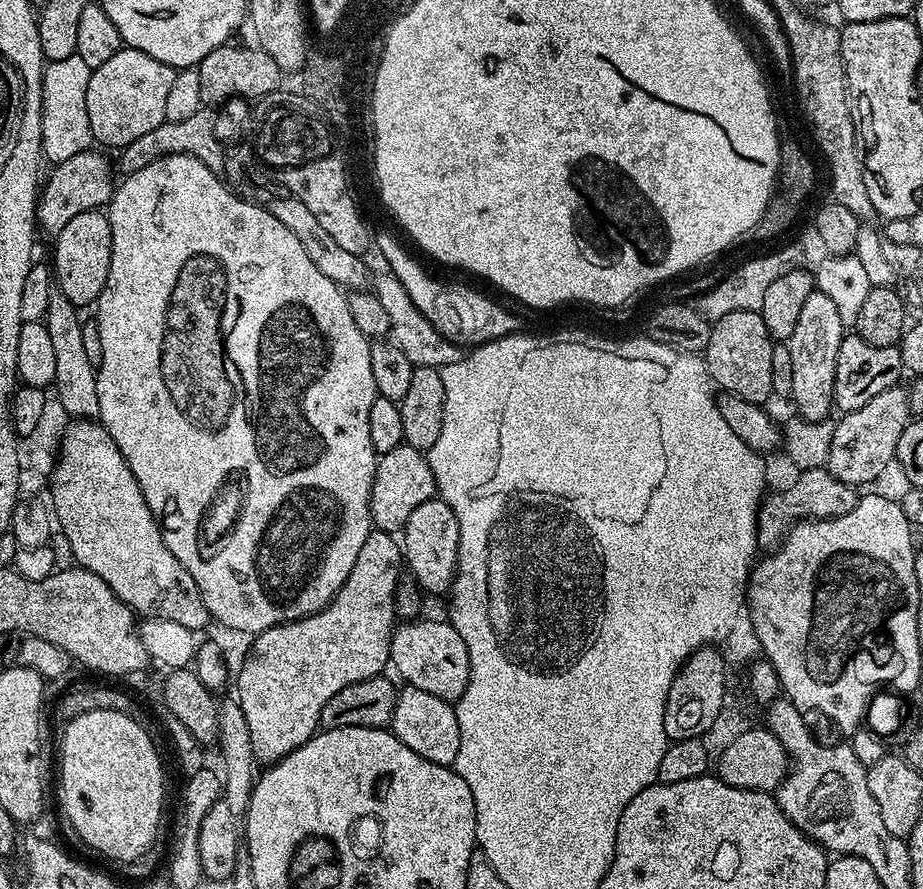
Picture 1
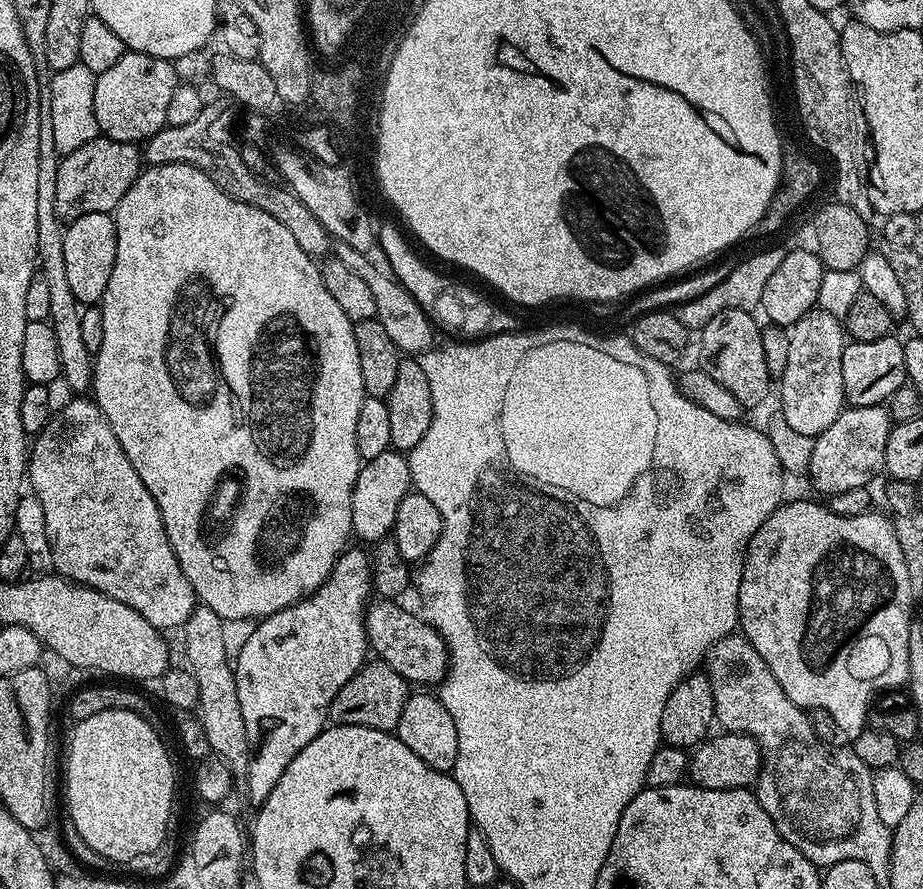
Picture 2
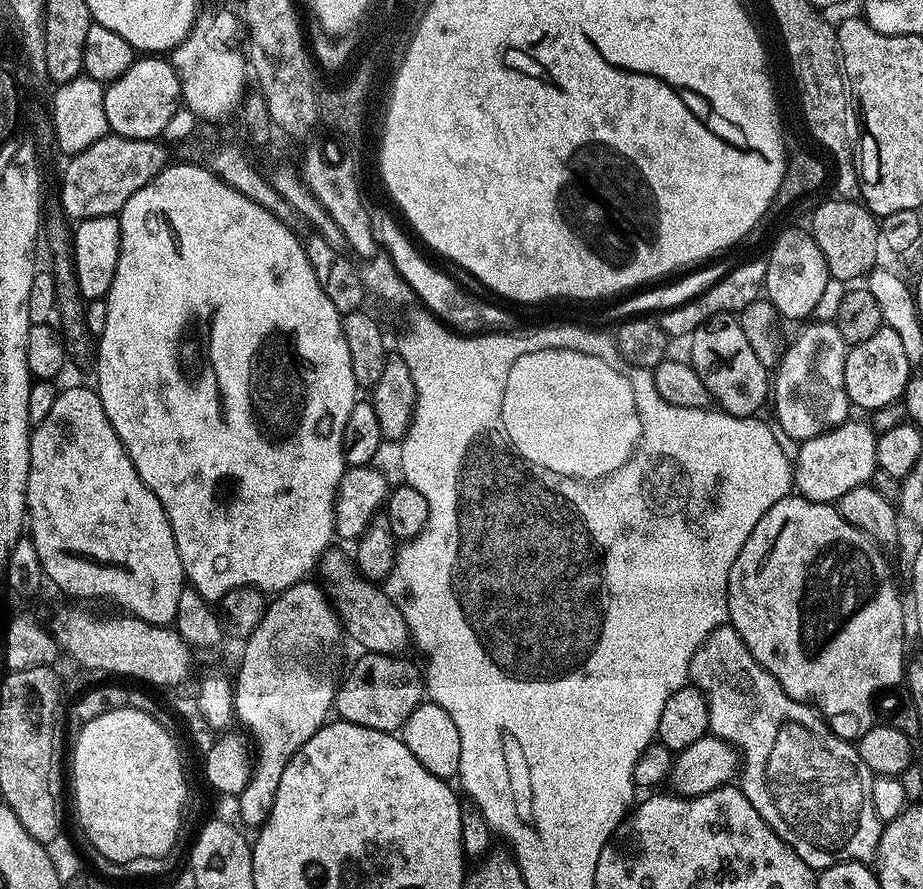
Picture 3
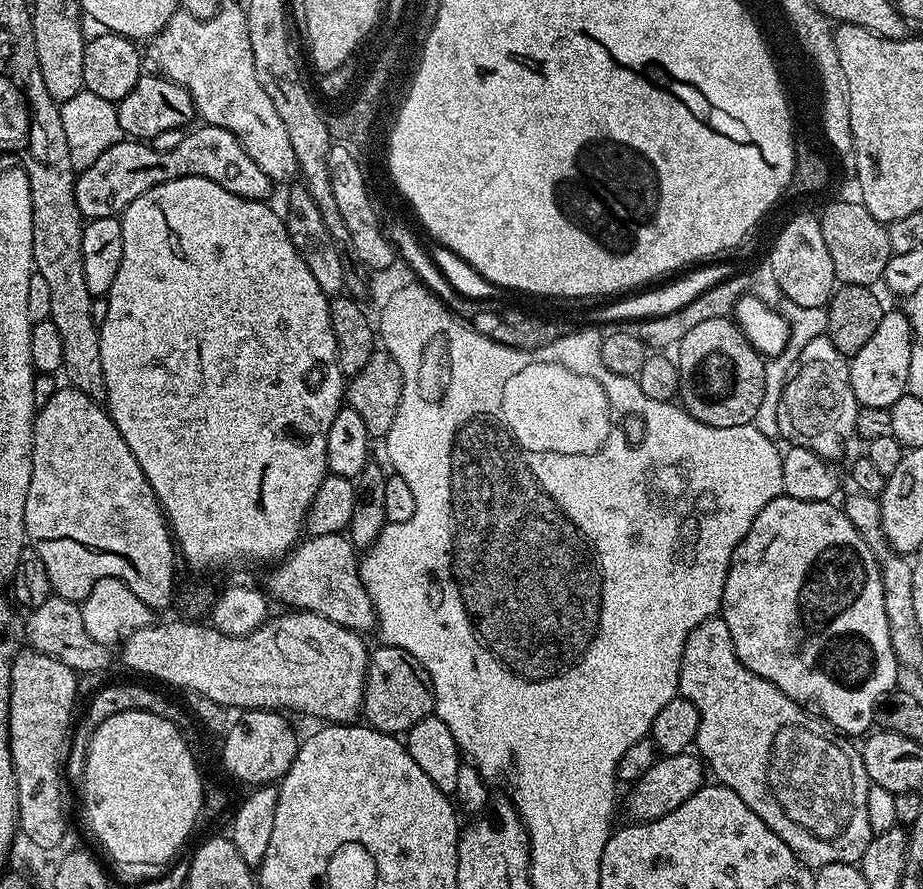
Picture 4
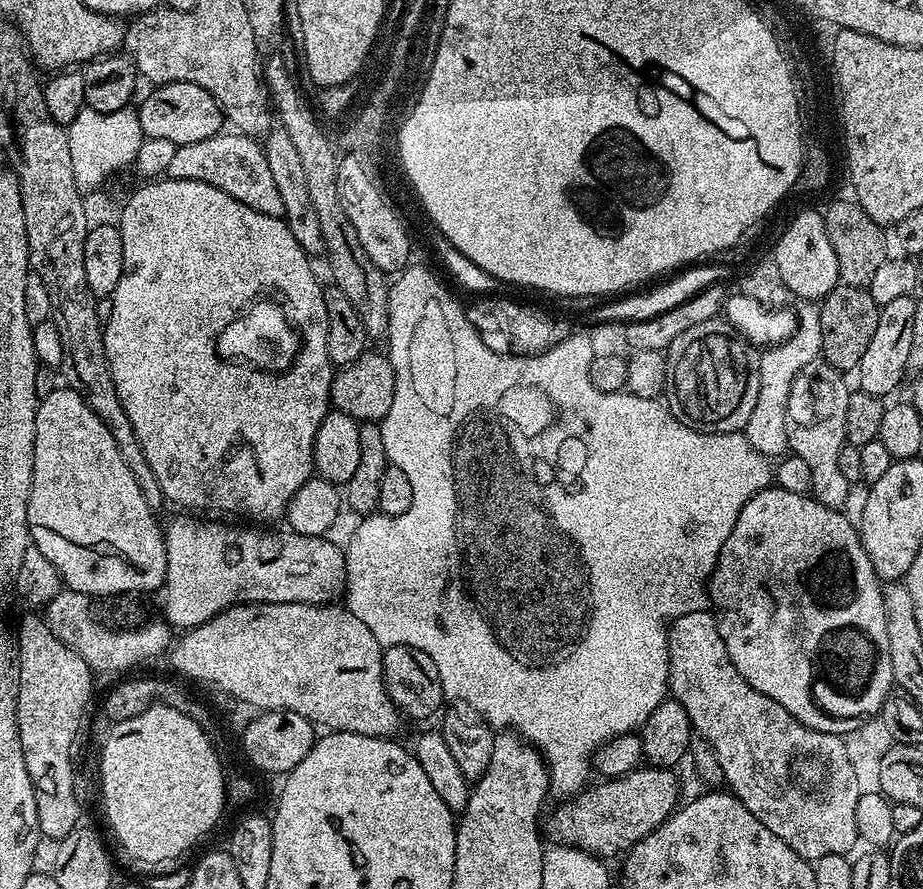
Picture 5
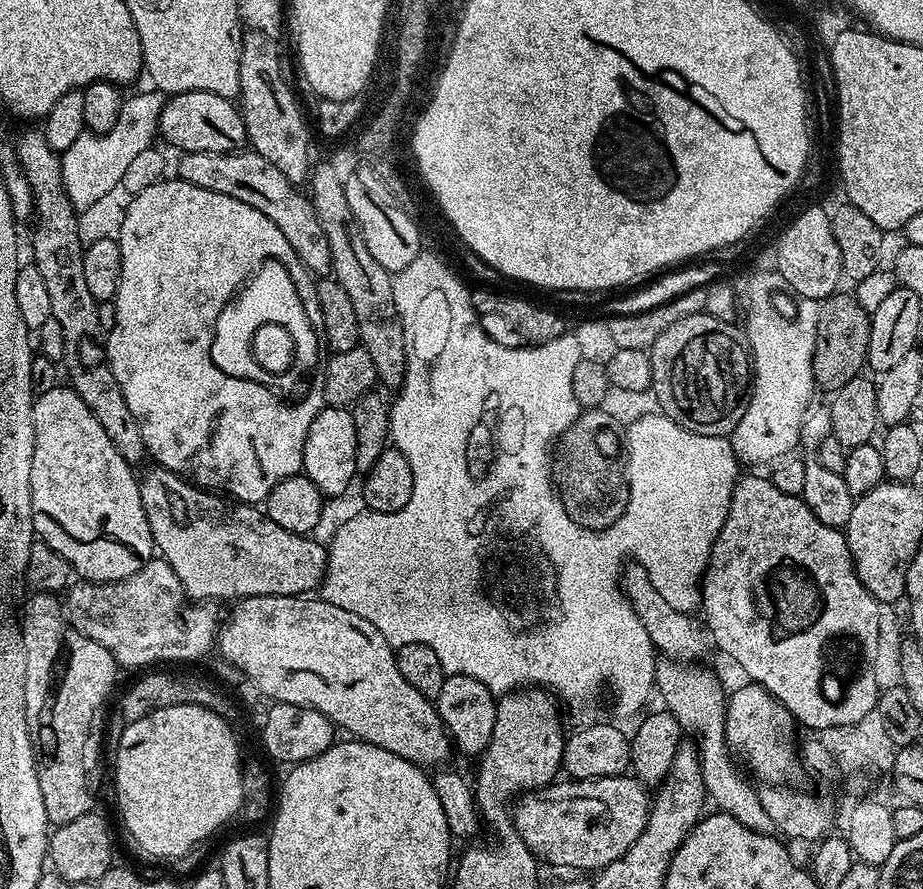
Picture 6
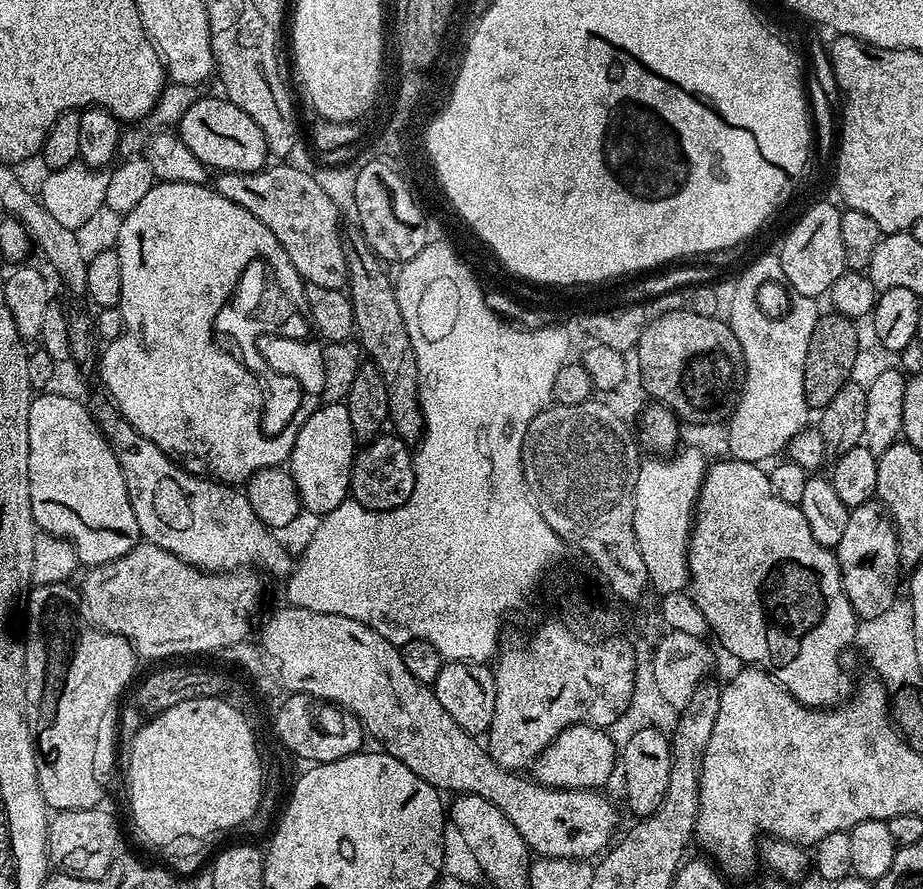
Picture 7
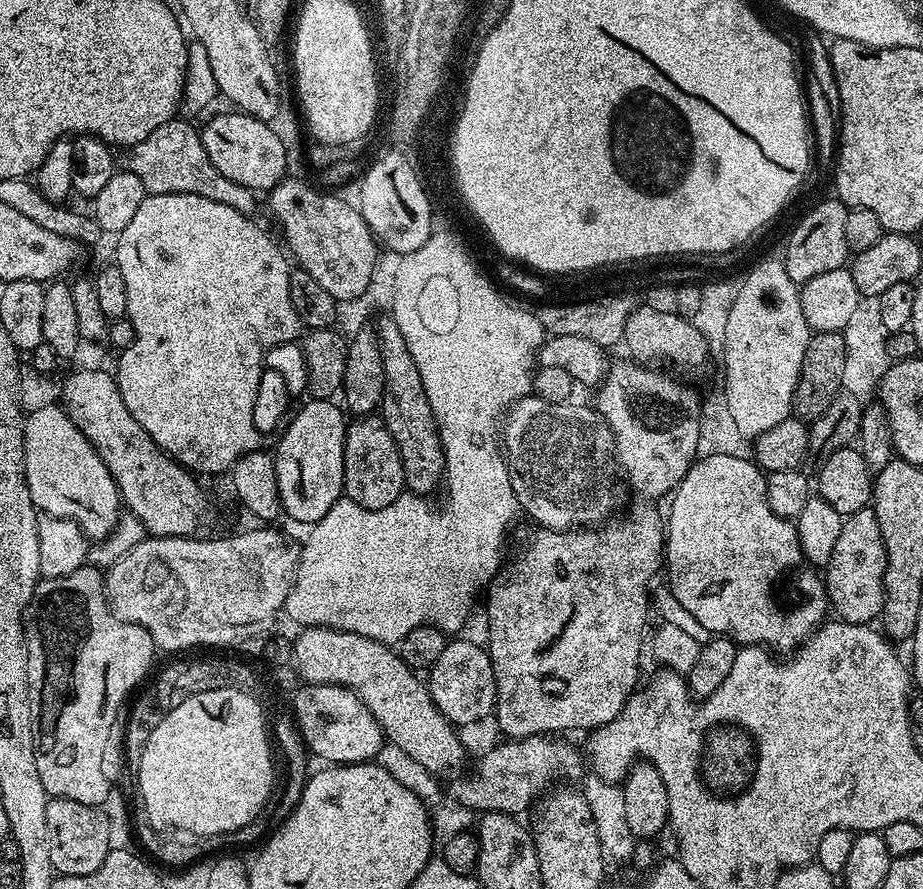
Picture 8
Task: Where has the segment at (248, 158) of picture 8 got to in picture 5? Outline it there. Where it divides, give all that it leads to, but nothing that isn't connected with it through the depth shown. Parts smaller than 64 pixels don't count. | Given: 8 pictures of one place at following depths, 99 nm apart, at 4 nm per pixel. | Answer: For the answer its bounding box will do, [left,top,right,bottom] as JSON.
[138,81,226,142]

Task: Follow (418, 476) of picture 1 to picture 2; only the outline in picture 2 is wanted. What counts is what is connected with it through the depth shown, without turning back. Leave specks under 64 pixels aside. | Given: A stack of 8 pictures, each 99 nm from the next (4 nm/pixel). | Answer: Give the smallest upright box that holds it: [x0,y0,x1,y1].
[350,450,413,542]

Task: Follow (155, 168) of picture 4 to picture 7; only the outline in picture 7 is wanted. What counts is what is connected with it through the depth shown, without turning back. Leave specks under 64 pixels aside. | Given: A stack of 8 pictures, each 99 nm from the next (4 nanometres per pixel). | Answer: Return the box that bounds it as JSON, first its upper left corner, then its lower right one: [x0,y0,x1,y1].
[214,162,348,288]

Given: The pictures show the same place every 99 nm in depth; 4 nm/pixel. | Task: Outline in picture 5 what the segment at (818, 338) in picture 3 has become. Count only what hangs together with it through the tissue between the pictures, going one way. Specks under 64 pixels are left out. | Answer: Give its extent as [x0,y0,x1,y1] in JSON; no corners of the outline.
[786,358,850,509]

